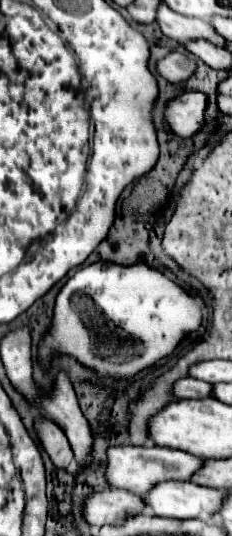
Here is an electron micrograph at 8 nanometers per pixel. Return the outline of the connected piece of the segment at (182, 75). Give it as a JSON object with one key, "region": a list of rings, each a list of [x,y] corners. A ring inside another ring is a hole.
{"region":[[[169,53],[165,59],[157,63],[157,71],[169,81],[169,83],[185,83],[197,69],[197,63],[183,53]]]}

